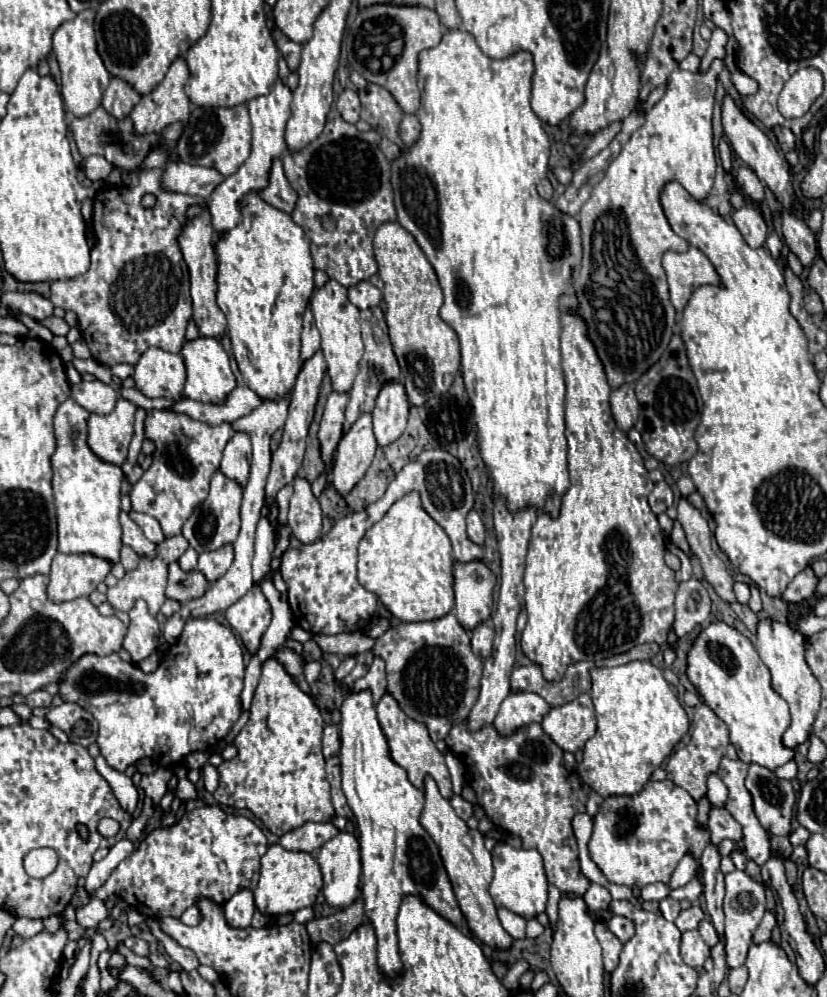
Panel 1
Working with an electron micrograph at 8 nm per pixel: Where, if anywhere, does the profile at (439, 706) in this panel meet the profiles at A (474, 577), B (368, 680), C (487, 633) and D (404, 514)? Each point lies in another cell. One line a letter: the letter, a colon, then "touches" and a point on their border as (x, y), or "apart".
A: touches (459, 621)
B: touches (385, 670)
C: touches (471, 647)
D: touches (426, 620)

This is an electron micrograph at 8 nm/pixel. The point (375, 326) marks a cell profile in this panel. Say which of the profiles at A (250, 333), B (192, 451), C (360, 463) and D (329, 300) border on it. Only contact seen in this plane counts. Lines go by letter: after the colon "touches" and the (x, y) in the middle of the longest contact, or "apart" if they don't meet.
A: apart
B: apart
C: touches (357, 418)
D: touches (363, 351)

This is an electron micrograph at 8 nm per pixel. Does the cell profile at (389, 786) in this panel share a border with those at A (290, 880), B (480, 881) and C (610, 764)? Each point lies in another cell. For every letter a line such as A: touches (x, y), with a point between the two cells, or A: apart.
A: apart
B: touches (441, 858)
C: apart

